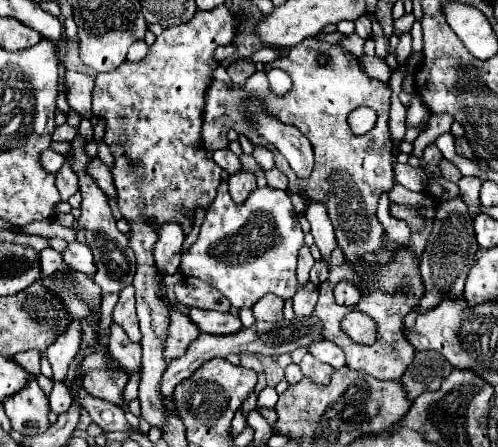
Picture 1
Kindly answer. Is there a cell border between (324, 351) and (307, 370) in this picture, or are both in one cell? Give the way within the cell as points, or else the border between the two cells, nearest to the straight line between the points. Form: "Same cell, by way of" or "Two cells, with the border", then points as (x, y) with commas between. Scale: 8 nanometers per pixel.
Two cells, with the border (309, 353), (312, 354), (314, 358), (320, 360), (320, 362), (328, 363), (330, 364), (330, 366), (332, 366), (332, 368), (335, 369)

